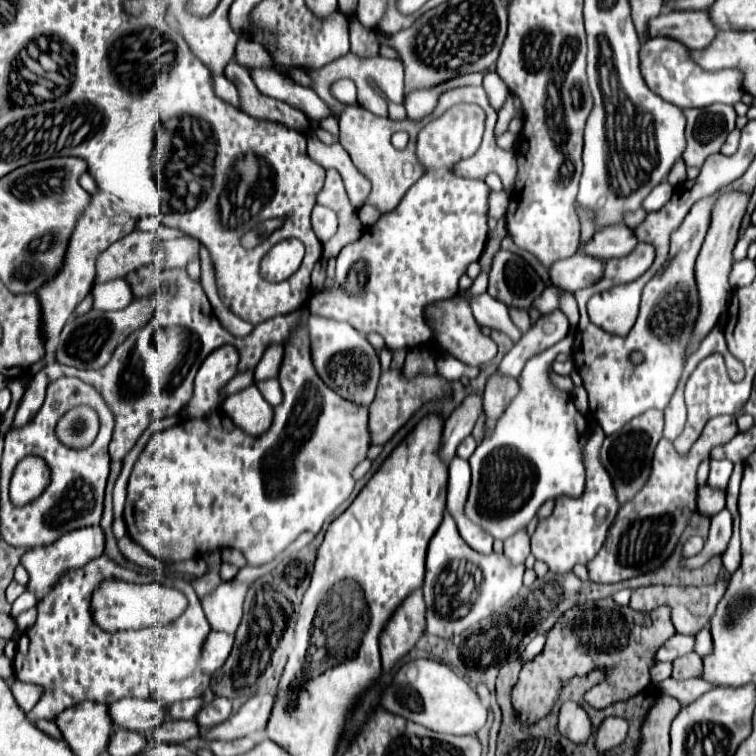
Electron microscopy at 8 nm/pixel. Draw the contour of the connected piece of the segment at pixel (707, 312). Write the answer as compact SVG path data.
M729 191L727 195L723 193L713 211L711 211L711 225L705 237L705 243L699 251L697 257L697 267L695 267L695 275L697 275L697 287L699 287L699 301L701 301L701 313L693 331L693 339L689 343L689 353L695 351L695 347L699 347L701 339L711 331L711 327L717 323L721 311L727 307L729 297L731 297L731 285L729 285L729 273L731 273L731 265L733 265L733 247L737 243L737 235L739 235L739 225L741 219L747 211L749 205L749 195L743 191Z

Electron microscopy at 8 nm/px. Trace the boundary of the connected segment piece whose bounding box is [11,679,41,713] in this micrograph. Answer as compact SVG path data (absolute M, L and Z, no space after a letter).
M15 679L15 683L11 685L11 691L13 691L13 697L15 697L15 701L17 701L17 705L25 711L25 713L29 713L31 711L31 707L35 707L35 703L39 701L39 687L35 687L35 685L25 685L25 683L17 683L17 679Z

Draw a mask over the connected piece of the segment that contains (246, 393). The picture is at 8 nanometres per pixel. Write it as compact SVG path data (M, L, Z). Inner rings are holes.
M249 385L243 391L227 397L223 409L237 427L243 427L253 437L269 429L274 414L273 407L261 397L257 385Z

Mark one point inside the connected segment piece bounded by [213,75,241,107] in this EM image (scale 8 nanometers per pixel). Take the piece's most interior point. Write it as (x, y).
(224, 88)

